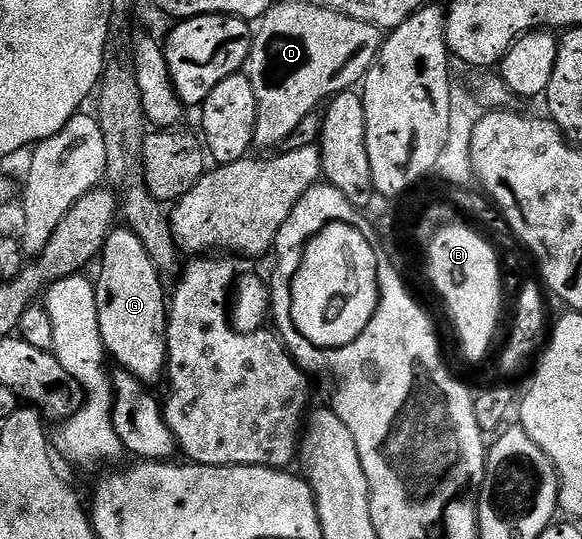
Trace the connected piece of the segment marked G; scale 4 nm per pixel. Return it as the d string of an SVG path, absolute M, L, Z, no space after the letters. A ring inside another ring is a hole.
M126 228L111 231L98 266L95 295L103 349L115 357L116 367L129 371L144 384L152 384L161 378L167 364L169 294L163 291L164 279L149 260L145 244Z

